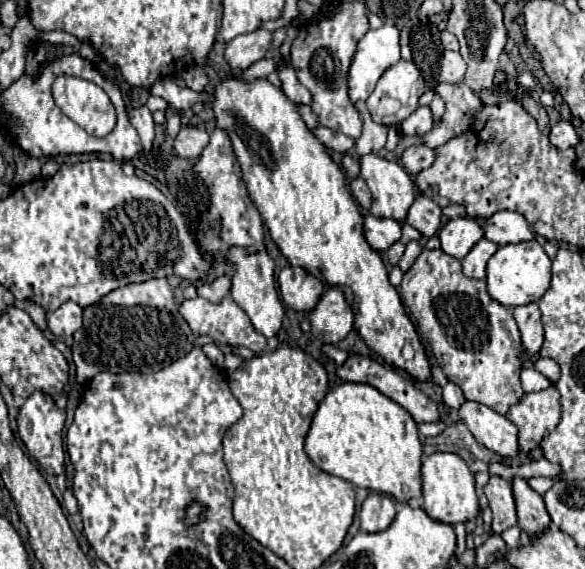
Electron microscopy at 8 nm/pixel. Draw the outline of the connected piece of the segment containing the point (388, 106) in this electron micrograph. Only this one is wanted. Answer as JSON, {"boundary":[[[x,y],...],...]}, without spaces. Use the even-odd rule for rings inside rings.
{"boundary":[[[400,59],[388,67],[366,105],[374,121],[398,125],[418,107],[420,95],[426,91],[424,79],[412,61]]]}

